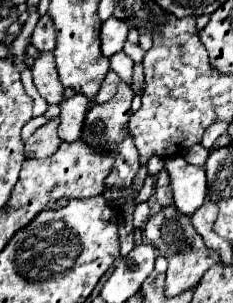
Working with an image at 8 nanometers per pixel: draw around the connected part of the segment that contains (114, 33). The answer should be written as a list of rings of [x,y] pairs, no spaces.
[[[113,16],[103,22],[103,26],[101,26],[101,50],[107,58],[113,56],[115,52],[123,50],[123,44],[127,40],[127,30],[129,30],[127,24],[123,20],[113,18]]]

